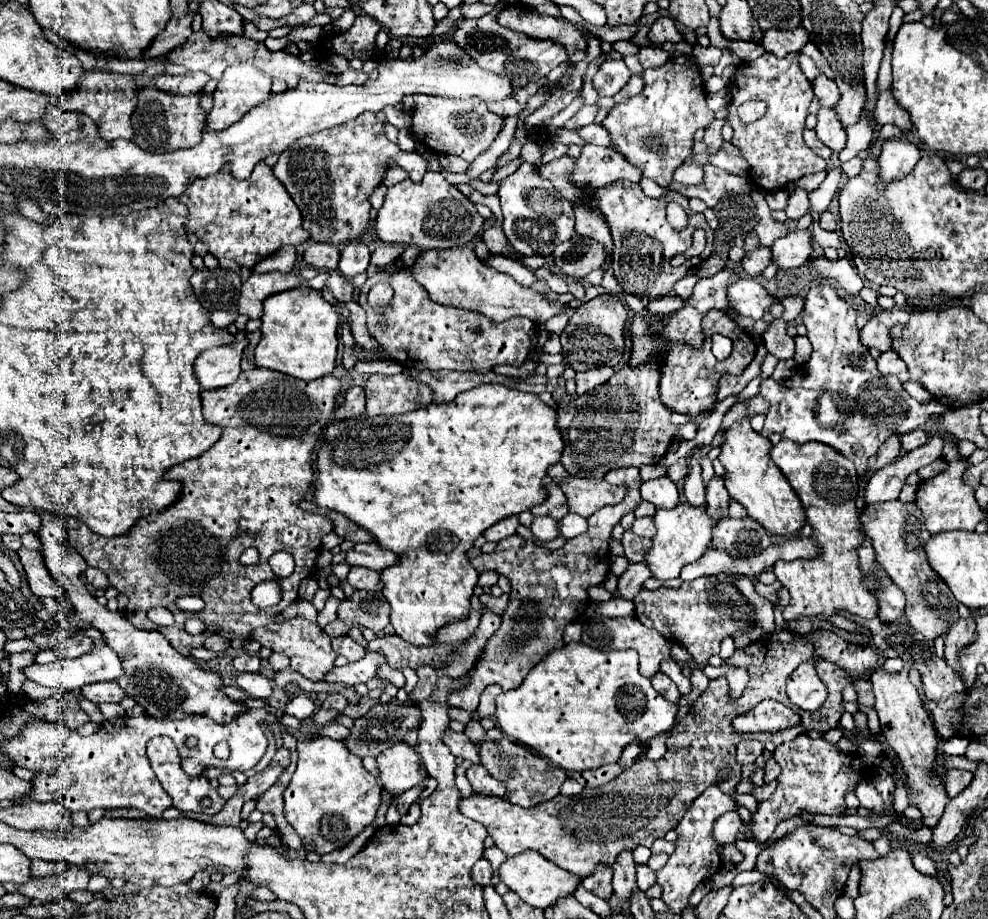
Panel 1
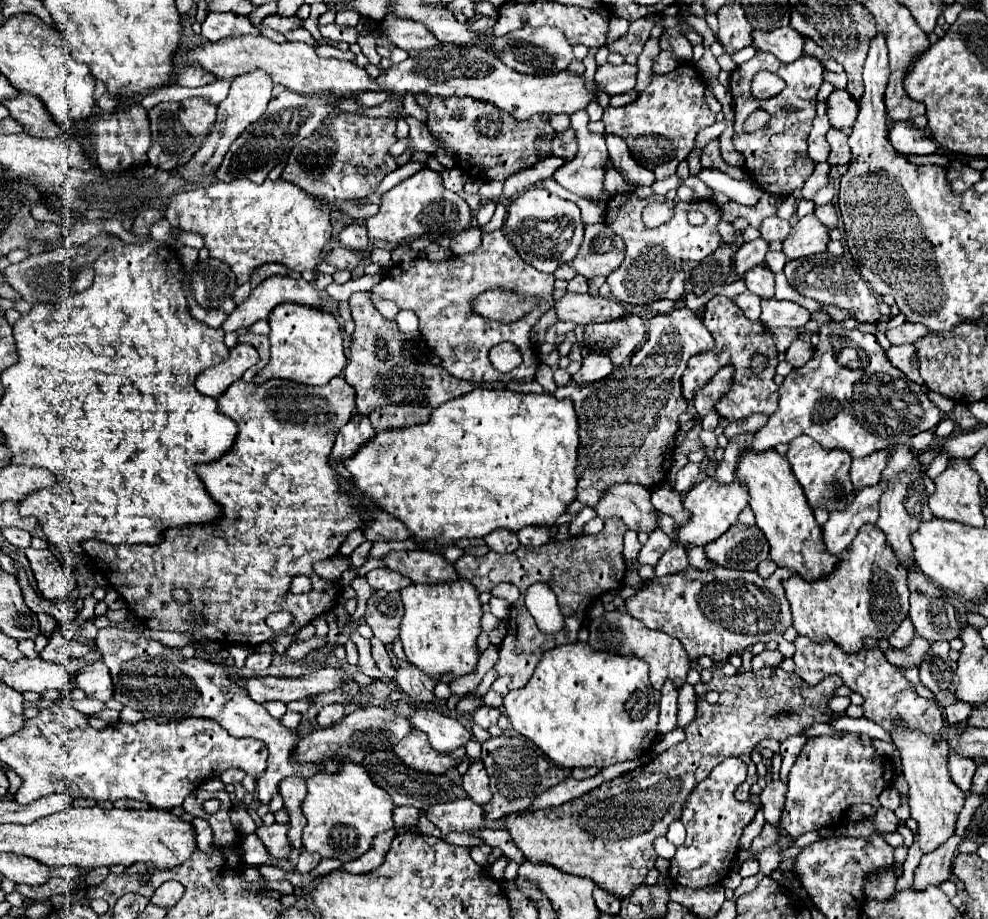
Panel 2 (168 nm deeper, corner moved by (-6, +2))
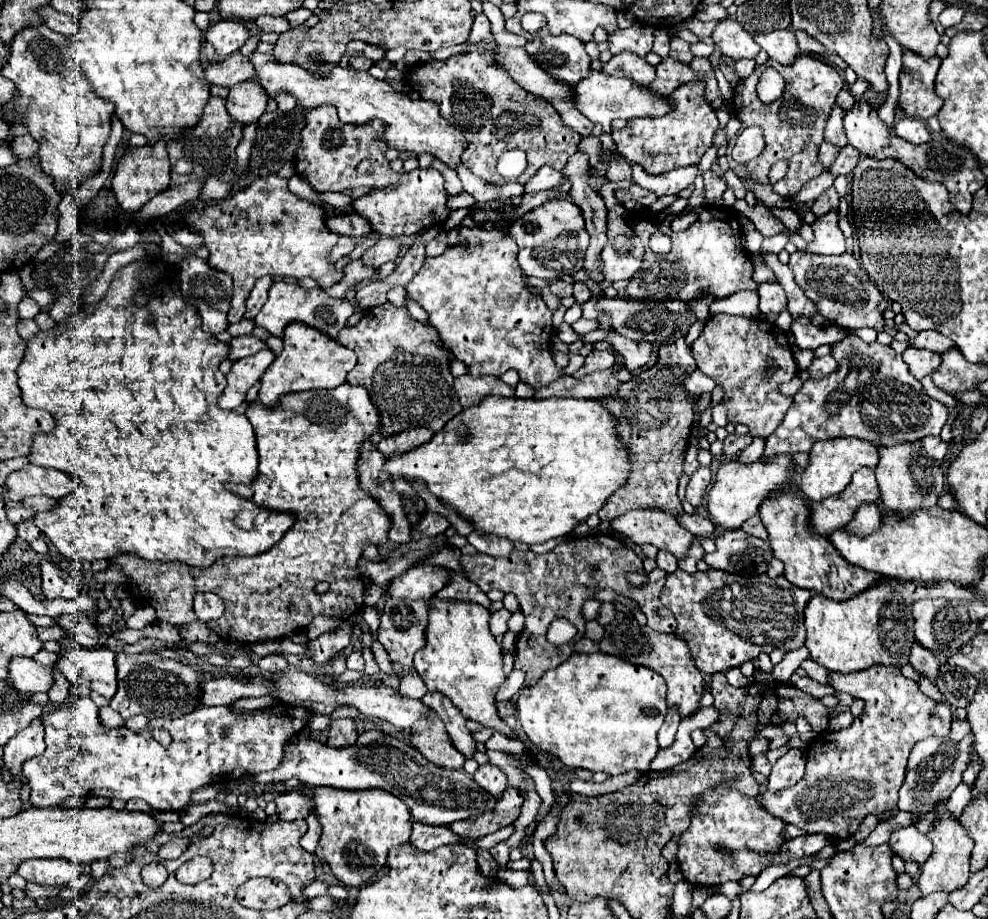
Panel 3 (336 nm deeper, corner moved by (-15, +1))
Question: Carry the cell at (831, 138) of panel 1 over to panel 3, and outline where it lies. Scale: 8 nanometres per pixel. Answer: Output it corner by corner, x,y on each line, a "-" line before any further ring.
847,145
839,151
839,155
835,157
835,161
827,167
827,171
831,175
851,175
853,169
857,167
857,161
859,161
859,151
855,151
855,147

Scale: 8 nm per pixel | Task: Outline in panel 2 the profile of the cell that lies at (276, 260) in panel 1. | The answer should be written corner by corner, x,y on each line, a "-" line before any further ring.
262,264
262,266
258,266
256,270
254,270
254,274
252,274
252,278
250,278
250,284
252,284
252,288
254,286
258,286
258,282
262,282
264,278
270,278
270,276
274,276
274,274
288,274
290,270
284,266
284,264

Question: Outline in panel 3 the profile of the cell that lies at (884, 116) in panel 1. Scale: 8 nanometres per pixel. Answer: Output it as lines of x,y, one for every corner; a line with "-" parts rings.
907,51
903,53
903,69
899,75
899,107
903,115
917,117
921,121
937,115
943,105
943,99
935,93
939,63
939,57
919,59
917,55
907,55

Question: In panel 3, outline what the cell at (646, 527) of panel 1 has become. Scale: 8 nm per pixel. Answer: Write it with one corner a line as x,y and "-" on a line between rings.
659,551
657,553
657,567
663,569
665,573
673,573
675,569
679,569
677,567
677,559
671,553
667,553
667,551

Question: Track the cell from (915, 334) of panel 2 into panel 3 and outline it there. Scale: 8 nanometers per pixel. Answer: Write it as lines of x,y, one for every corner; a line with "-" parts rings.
921,331
915,339
909,341
909,345
913,347
923,347
923,349
929,349
929,351
937,351
937,353
945,353
949,349
955,347
955,341
951,337
945,337
941,335
939,331

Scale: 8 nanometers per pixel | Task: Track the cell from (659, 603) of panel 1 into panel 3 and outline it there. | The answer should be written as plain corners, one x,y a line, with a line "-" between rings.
677,569
667,575
659,599
675,615
675,635
687,641
695,667
701,673
713,675
753,661
761,653
771,653
777,647
785,651
803,647
803,609
811,597
811,591
791,587
783,575
731,575
715,569
689,575

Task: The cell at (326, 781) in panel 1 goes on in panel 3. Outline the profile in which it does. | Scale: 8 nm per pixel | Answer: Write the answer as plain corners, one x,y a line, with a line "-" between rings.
313,787
311,791
323,827
315,855
327,861
337,883
343,887
367,885
387,865
389,849
407,843
411,837
407,805
387,791
339,791
333,787

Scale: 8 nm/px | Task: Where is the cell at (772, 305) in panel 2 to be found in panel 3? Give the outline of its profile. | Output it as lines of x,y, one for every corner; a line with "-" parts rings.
807,317
797,319
791,325
791,333
795,335
795,345
799,349
811,349
811,351
815,351
821,345
833,345
847,335
847,331
843,331
835,325
829,325
825,329
815,327
815,325
811,325
811,321

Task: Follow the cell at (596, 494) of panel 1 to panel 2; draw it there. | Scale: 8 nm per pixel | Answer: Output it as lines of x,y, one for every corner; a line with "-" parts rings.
614,484
608,486
596,504
596,514
606,520
610,516
622,518
630,530
652,532
658,528
656,516
652,516
650,490
640,484

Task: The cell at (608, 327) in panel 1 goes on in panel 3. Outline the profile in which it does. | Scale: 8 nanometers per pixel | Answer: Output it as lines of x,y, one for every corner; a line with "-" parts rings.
595,329
587,335
583,335
583,341
609,341
623,357
625,357
625,369
627,371
637,371
641,367
645,367
649,361
651,361
651,343
645,343
645,341
631,341
615,331
607,333
603,329

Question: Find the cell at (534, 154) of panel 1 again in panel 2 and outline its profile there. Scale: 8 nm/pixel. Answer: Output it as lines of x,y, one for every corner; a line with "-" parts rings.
572,126
566,132
560,132
552,138
552,154
562,156
564,160
574,158
574,154
576,154
576,132

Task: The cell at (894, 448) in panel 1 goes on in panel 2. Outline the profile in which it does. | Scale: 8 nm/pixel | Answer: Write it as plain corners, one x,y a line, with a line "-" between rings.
878,450
878,452
870,454
868,458
852,460
850,476
852,476
854,488
866,488
866,486
878,484
888,458
890,458
890,450

